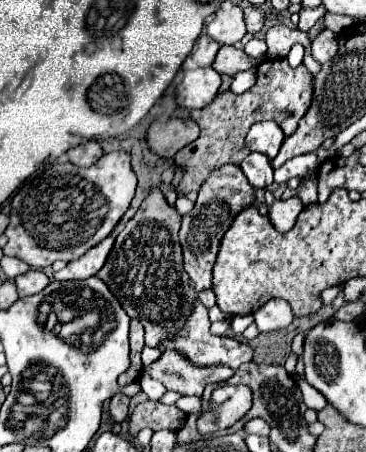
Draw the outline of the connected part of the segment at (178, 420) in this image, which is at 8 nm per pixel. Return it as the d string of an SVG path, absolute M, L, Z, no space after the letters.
M145 401L139 403L131 415L129 431L131 435L137 435L143 427L151 427L153 431L159 429L171 429L177 431L185 425L185 413L179 411L175 405L163 405L159 401Z

